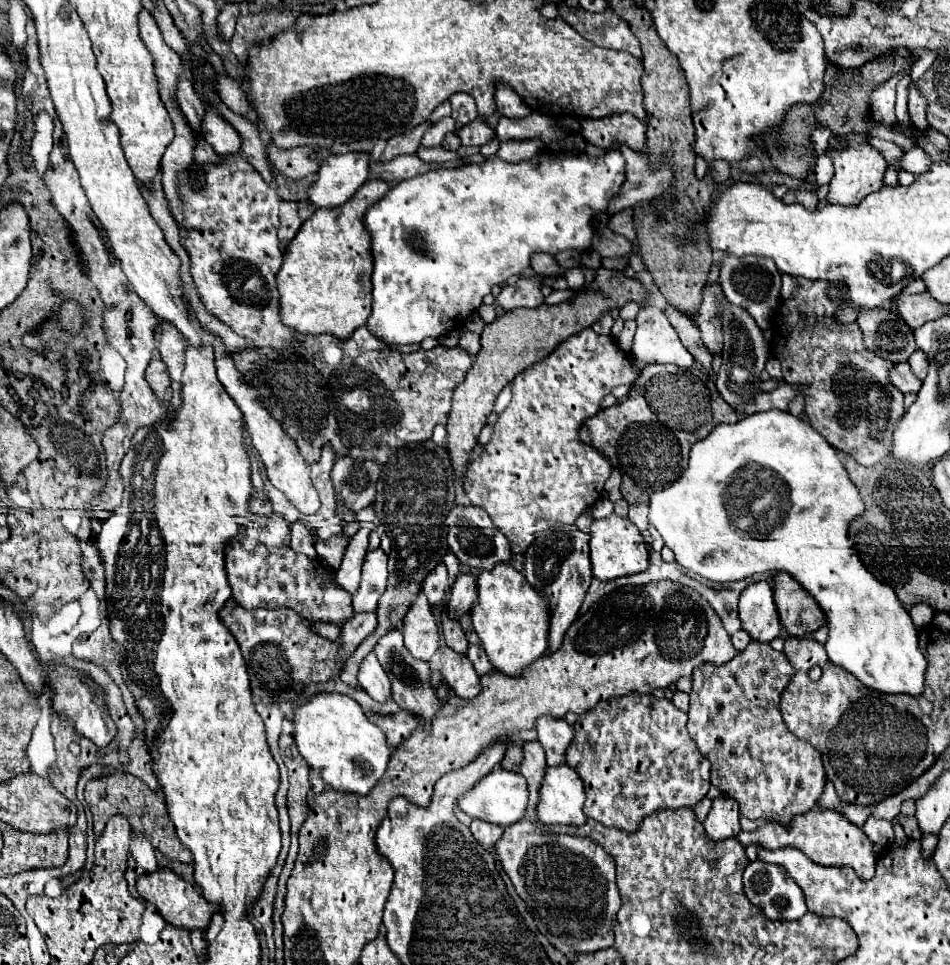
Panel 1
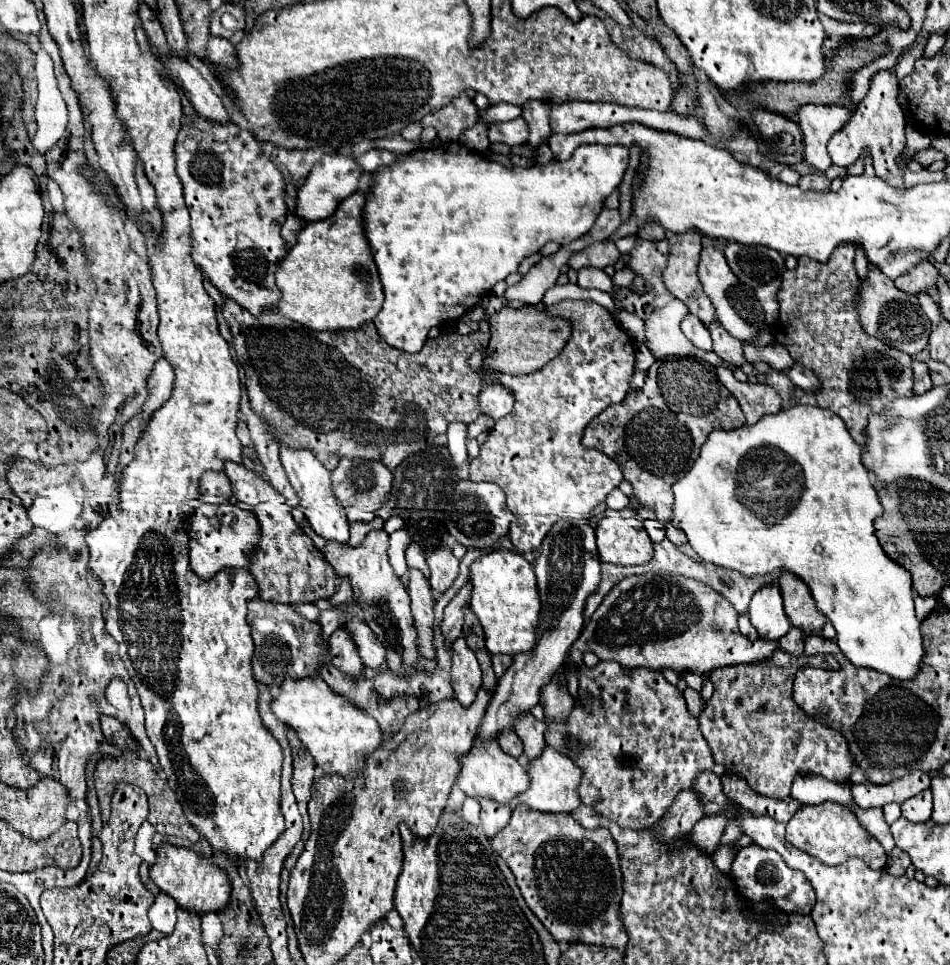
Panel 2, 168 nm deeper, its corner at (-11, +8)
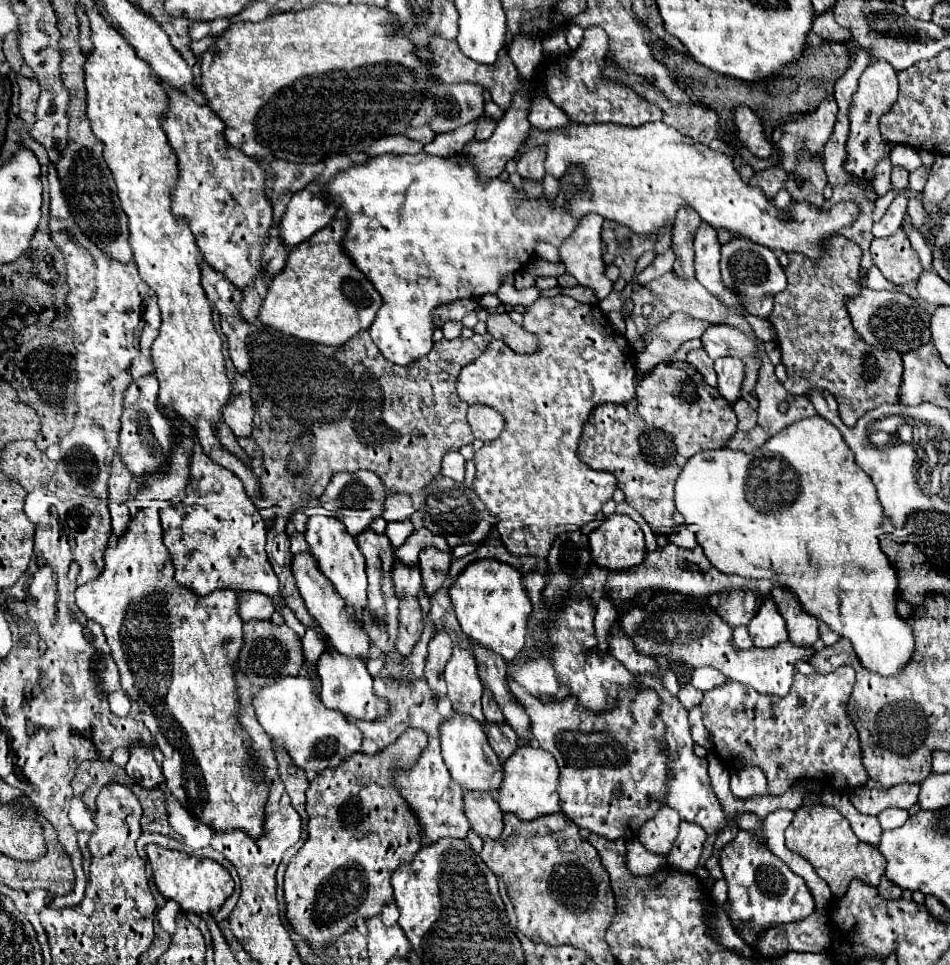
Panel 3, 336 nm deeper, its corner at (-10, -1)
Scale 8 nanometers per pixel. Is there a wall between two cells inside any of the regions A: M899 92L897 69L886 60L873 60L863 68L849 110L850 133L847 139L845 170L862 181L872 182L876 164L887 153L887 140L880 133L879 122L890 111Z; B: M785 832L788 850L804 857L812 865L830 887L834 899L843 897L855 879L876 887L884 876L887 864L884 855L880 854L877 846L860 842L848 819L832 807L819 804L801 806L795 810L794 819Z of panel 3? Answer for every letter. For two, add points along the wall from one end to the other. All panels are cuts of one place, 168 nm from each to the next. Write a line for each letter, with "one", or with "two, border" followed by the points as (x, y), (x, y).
A: one
B: one

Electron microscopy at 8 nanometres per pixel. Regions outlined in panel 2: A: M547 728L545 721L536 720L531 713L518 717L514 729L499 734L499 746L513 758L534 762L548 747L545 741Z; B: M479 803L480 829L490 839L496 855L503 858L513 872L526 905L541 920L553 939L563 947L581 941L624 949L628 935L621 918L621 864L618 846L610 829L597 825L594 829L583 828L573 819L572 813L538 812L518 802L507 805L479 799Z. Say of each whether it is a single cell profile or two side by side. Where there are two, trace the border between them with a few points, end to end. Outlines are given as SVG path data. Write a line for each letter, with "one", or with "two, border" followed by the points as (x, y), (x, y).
A: two, border (514, 729), (513, 731), (523, 746), (523, 757)
B: two, border (513, 805), (508, 822), (490, 839)

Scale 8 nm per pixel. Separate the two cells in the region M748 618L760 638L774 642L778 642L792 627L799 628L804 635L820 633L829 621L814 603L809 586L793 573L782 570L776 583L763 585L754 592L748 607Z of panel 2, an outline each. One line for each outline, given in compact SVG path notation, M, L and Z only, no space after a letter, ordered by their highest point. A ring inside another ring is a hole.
M782 570L776 584L781 591L785 615L789 617L792 627L799 628L804 635L820 633L829 620L814 603L809 586L793 573Z
M766 584L754 592L748 607L748 618L764 640L778 642L792 625L785 615L778 584Z

